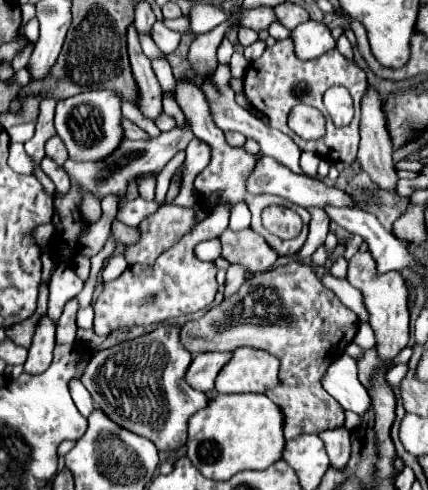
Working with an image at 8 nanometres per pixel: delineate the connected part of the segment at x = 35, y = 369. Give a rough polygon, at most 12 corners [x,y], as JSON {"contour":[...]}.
{"contour":[[55,323],[37,325],[23,373],[43,373],[51,365]]}

